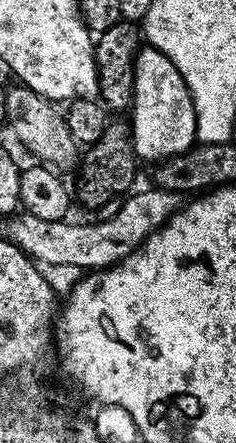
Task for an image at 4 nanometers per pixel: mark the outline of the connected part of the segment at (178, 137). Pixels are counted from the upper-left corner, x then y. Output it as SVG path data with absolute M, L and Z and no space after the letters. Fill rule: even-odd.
M148 45L142 46L135 57L135 81L133 82L133 105L127 115L133 136L133 154L138 160L153 159L164 161L173 155L182 155L184 151L197 143L195 129L195 105L191 101L191 93L175 65L171 65L171 57L167 57L159 49Z

